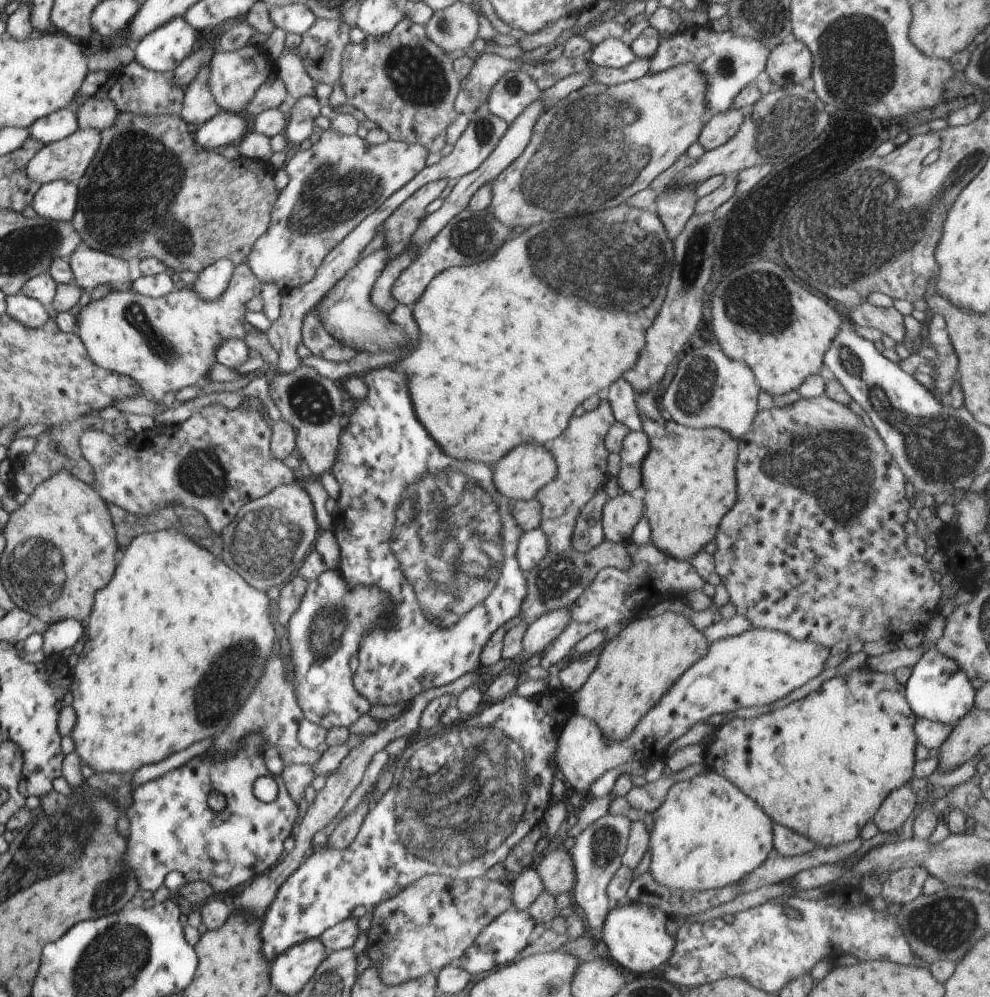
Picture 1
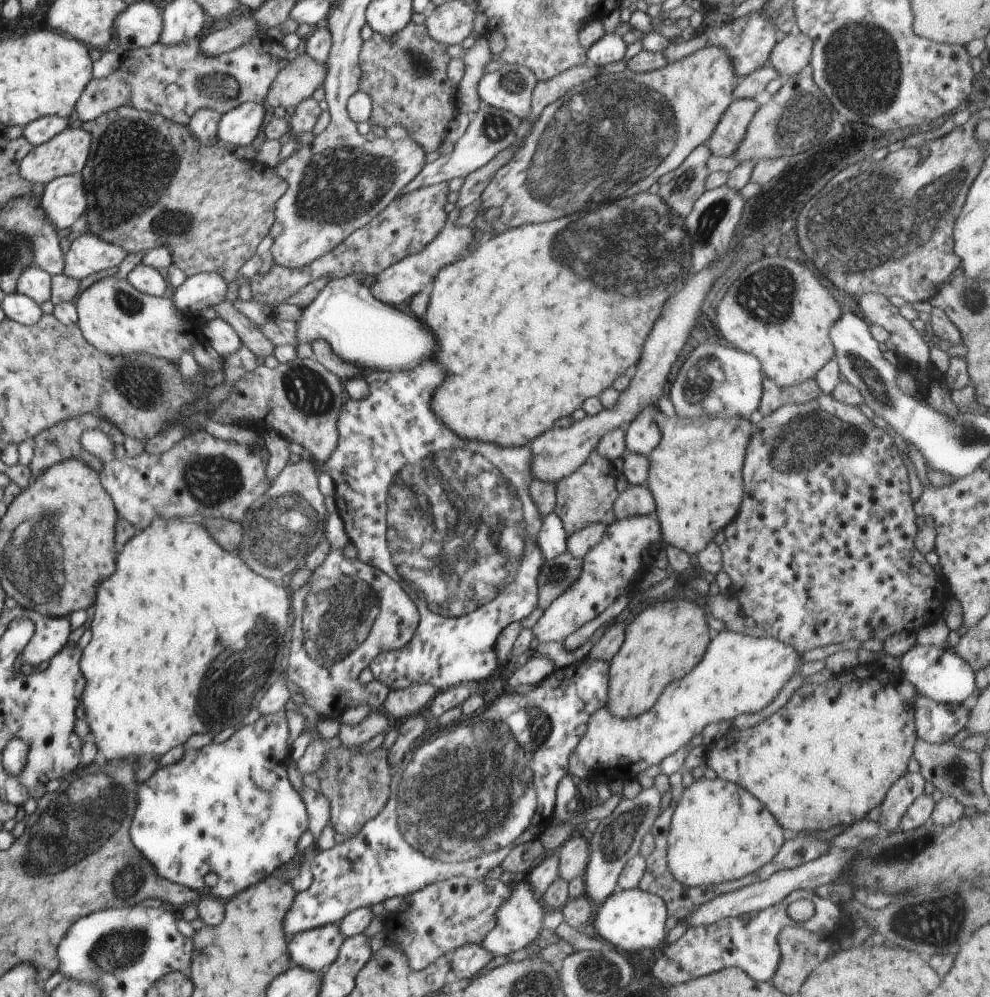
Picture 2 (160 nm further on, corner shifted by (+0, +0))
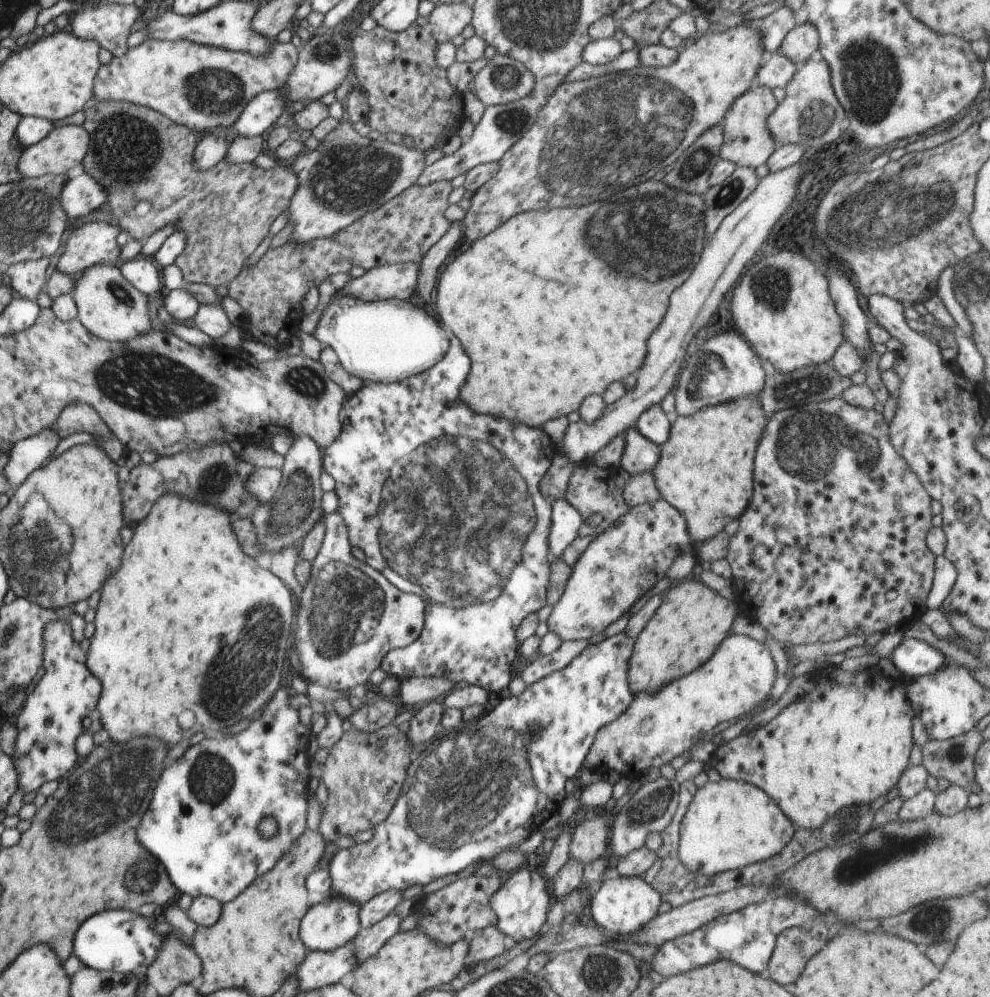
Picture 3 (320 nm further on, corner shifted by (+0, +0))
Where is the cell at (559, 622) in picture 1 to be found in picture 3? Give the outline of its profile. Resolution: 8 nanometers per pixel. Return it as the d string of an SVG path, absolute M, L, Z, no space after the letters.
M660 499L631 508L627 514L602 531L602 534L594 537L594 540L588 544L588 548L580 554L578 562L573 565L564 594L548 618L548 629L558 634L563 642L590 639L602 633L612 622L616 622L625 612L629 612L629 609L646 592L650 592L660 579L666 577L666 572L680 554L685 551L690 553L690 543L690 534L688 534L684 516L668 502Z

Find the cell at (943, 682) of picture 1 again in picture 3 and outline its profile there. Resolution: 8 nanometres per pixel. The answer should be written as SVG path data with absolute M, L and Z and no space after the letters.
M902 639L891 660L902 674L910 678L936 672L952 661L931 644L918 639Z

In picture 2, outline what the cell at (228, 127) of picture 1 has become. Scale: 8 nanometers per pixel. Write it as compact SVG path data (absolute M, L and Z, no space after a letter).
M256 102L242 104L222 114L216 132L218 143L227 147L256 145L269 115L271 111L265 104Z

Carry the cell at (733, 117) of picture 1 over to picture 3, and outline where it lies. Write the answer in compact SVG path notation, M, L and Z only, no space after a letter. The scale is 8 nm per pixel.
M754 85L743 96L740 96L725 115L724 135L720 146L720 158L730 160L737 167L750 167L757 169L764 165L768 158L778 148L770 130L768 130L768 116L778 106L772 89L766 86Z

